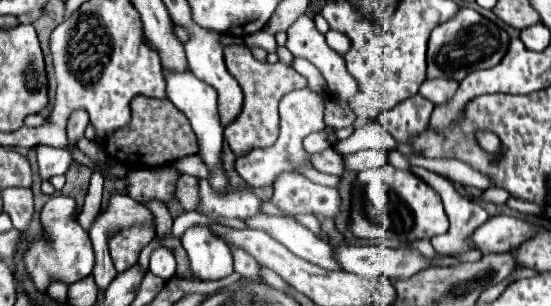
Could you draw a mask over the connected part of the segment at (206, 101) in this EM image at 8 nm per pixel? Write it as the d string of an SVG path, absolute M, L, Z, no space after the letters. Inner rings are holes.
M162 69L162 73L164 73L164 81L166 81L166 99L168 99L176 109L180 109L180 111L188 117L188 121L190 121L190 125L192 125L196 137L198 137L198 145L200 145L200 153L198 153L198 155L200 155L200 157L206 161L206 165L212 169L212 177L208 179L211 187L216 189L218 193L224 193L224 191L226 191L226 185L228 185L228 179L226 179L226 175L224 175L224 171L222 171L224 129L220 127L220 119L218 119L216 91L214 91L212 87L208 87L204 81L200 81L196 75L192 75L192 71L182 71L182 73L178 73L178 71L170 71L170 69Z

